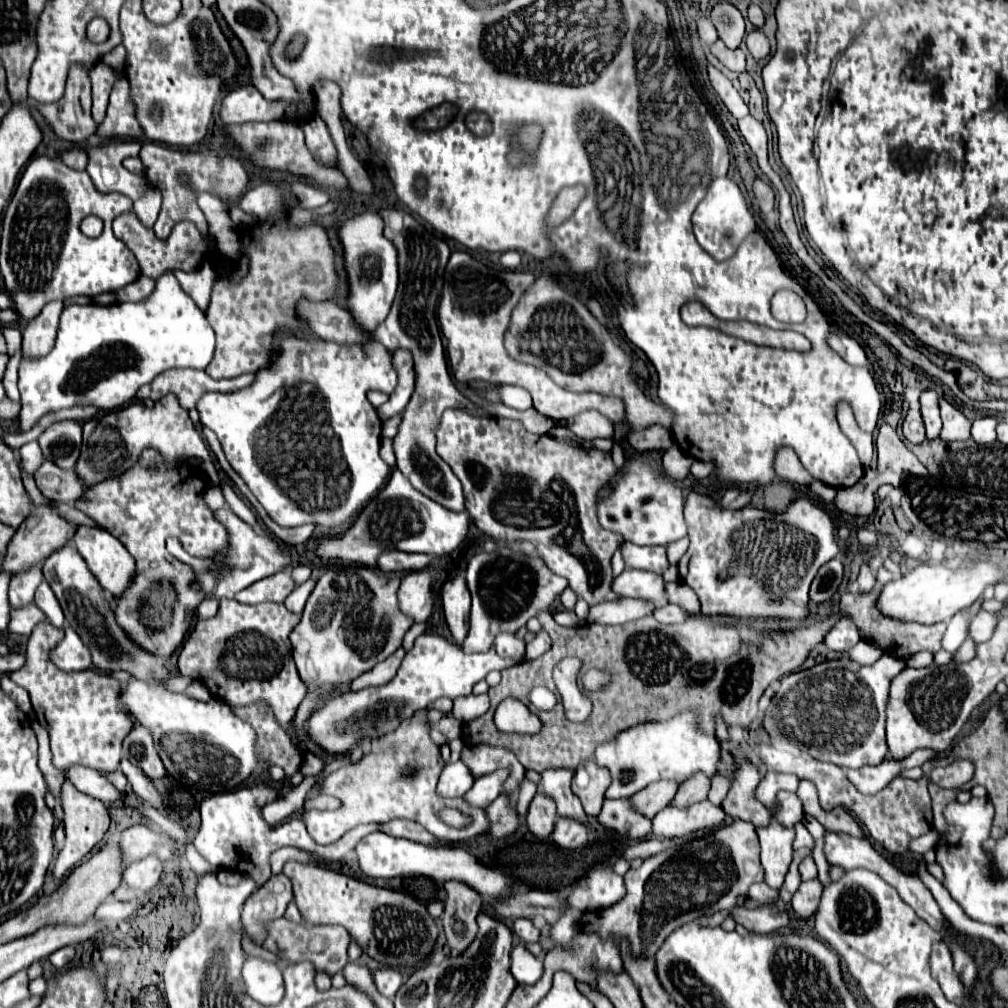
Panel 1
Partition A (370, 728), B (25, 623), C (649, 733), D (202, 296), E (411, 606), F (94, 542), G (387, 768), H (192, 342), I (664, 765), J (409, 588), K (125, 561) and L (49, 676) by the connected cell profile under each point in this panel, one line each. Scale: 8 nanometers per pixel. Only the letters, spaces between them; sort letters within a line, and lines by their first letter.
A
B
C I
D
E J
F K
G
H
L

